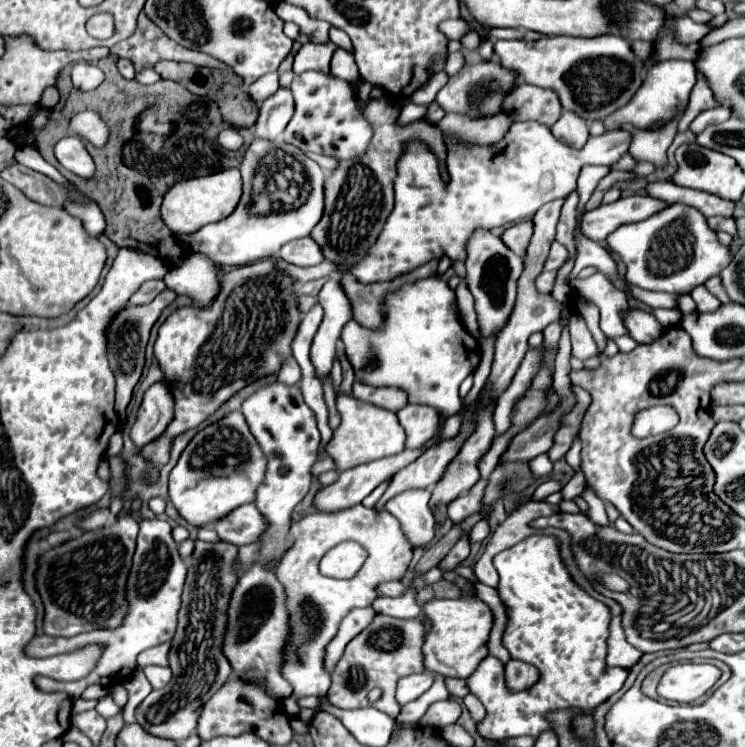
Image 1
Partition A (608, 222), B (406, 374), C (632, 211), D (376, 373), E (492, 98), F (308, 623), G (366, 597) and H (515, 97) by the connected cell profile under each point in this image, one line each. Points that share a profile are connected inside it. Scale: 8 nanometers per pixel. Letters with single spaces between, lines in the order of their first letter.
A C
B D
E
F G
H

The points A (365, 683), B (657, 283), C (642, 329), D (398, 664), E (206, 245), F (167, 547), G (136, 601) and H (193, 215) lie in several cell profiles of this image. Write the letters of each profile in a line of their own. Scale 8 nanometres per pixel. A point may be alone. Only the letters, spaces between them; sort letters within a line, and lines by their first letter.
A D
B
C
E
F G
H

